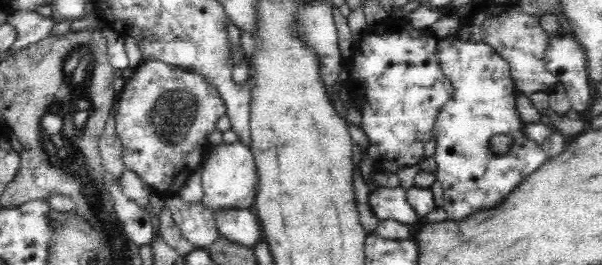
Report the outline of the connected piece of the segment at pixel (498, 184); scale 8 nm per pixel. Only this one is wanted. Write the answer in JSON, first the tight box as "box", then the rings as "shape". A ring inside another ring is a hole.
{"box":[434,37,548,221],"shape":[[[447,37],[438,39],[437,43],[437,56],[438,60],[441,61],[441,68],[443,69],[444,76],[450,81],[453,86],[452,97],[447,100],[441,111],[439,112],[439,117],[437,117],[434,127],[434,139],[436,140],[436,152],[434,154],[434,159],[437,162],[437,180],[441,182],[443,188],[443,203],[442,208],[447,214],[449,220],[461,221],[463,215],[465,217],[471,216],[472,214],[483,212],[486,210],[491,210],[491,207],[495,207],[497,203],[500,203],[509,193],[509,191],[514,190],[515,187],[519,186],[519,183],[523,182],[523,179],[527,178],[527,175],[531,175],[533,171],[537,170],[539,166],[545,162],[548,157],[543,151],[542,144],[535,143],[523,136],[521,134],[521,128],[523,122],[519,118],[517,109],[515,108],[515,86],[510,75],[510,64],[504,61],[502,57],[490,45],[483,42],[473,42],[462,40],[457,37]],[[495,135],[511,135],[514,139],[514,143],[511,148],[504,154],[495,153],[490,148],[490,143],[492,137]]]}

